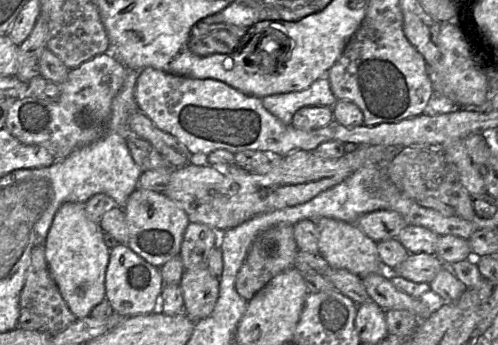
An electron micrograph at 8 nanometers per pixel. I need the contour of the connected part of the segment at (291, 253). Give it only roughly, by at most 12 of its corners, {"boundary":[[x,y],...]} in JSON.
{"boundary":[[292,225],[260,232],[236,276],[251,300],[273,277],[293,268]]}

